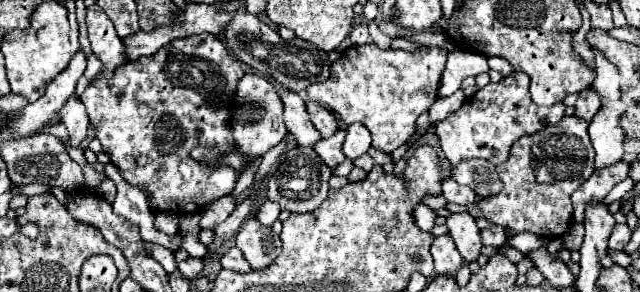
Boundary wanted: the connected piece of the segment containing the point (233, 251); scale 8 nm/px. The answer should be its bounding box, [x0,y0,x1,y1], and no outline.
[220,247,250,271]

